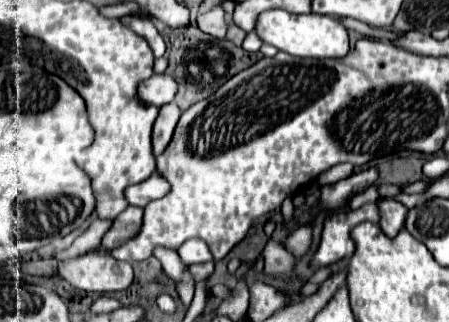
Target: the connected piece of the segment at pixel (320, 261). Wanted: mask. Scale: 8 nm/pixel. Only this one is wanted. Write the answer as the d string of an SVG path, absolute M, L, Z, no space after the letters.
M364 204L360 210L348 212L348 214L334 214L326 220L322 240L318 246L318 252L314 256L314 266L326 266L342 258L350 258L354 252L354 242L350 238L350 230L354 224L360 224L364 220L378 222L378 204Z

